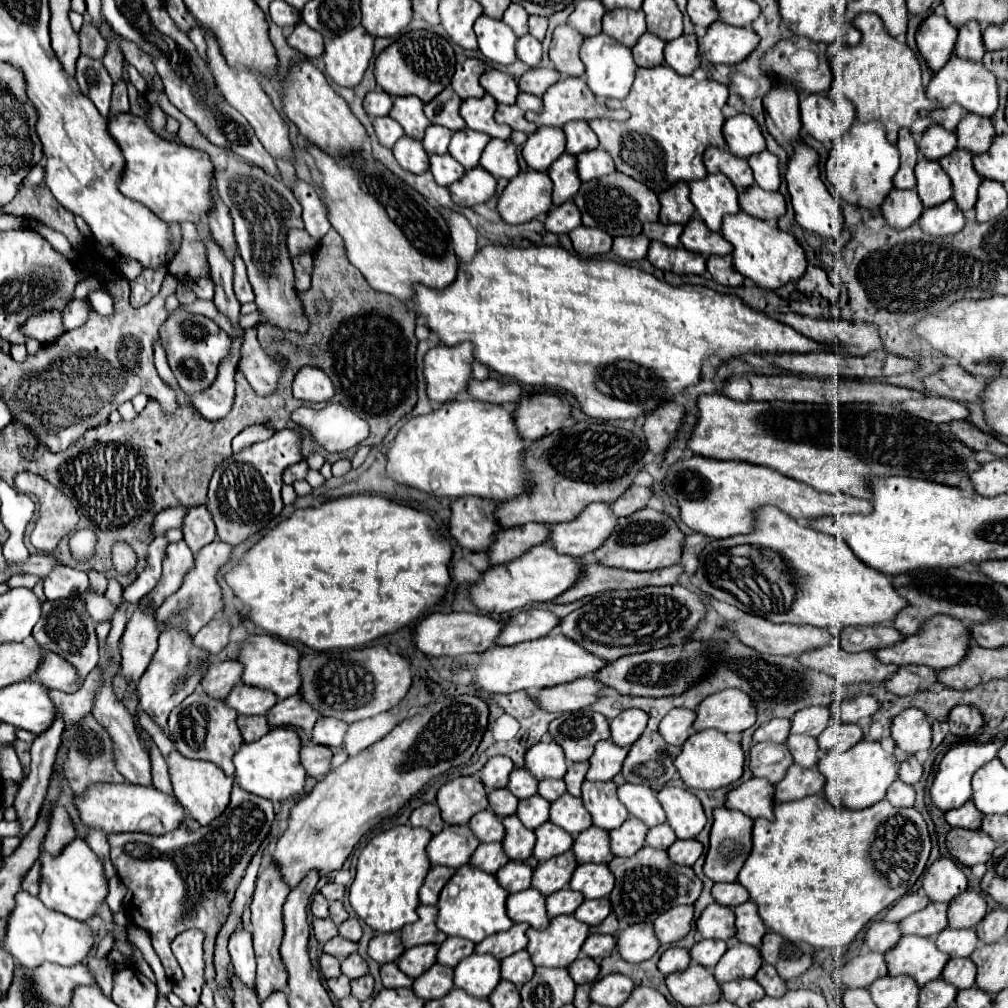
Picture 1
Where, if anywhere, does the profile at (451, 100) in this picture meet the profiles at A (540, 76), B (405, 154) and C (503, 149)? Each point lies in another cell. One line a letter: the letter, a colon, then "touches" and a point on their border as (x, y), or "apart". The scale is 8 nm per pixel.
A: apart
B: apart
C: apart

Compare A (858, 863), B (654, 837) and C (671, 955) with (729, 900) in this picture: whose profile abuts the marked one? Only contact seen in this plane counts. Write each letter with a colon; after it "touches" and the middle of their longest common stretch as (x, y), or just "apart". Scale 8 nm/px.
A: touches (745, 888)
B: apart
C: apart

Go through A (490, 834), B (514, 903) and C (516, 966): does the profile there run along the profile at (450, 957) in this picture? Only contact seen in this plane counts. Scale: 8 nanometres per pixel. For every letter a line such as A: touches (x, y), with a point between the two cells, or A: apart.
A: apart
B: apart
C: apart

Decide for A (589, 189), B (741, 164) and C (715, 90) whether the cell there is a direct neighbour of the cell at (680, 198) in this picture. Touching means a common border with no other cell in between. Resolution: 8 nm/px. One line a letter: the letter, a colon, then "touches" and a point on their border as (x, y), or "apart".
A: touches (660, 207)
B: apart
C: touches (674, 183)

